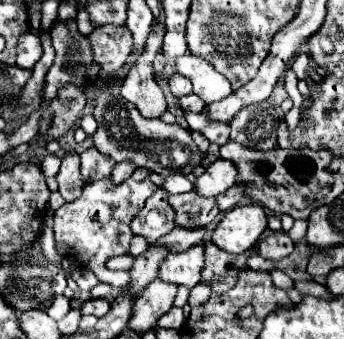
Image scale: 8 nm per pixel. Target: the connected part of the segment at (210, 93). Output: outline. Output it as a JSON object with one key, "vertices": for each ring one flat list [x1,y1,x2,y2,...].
{"vertices":[[186,53,186,55,178,57,176,59,176,71,192,81,194,93,204,103,214,103,214,101,226,99,234,91,230,87,228,79,224,79,224,75,214,71,214,67,206,59,200,59,198,55]]}

